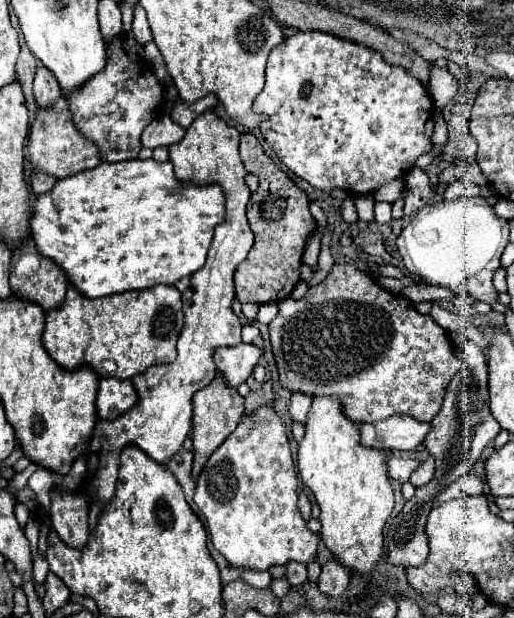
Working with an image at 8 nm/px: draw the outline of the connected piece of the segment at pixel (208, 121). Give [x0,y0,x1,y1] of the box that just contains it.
[80,113,254,507]

